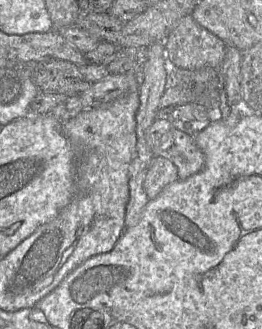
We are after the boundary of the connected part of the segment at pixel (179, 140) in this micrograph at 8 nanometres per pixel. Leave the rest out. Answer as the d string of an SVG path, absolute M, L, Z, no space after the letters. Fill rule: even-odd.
M176 128L173 129L171 149L157 156L165 156L176 165L179 180L186 180L200 172L205 165L205 155L196 145L193 136Z

